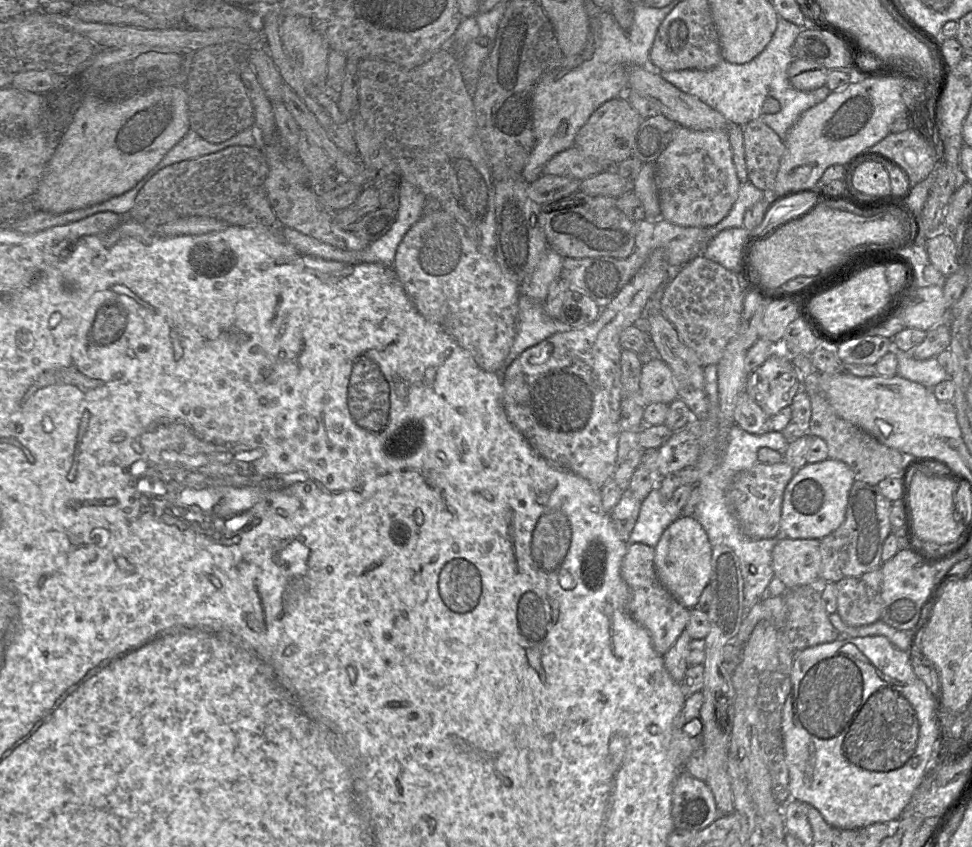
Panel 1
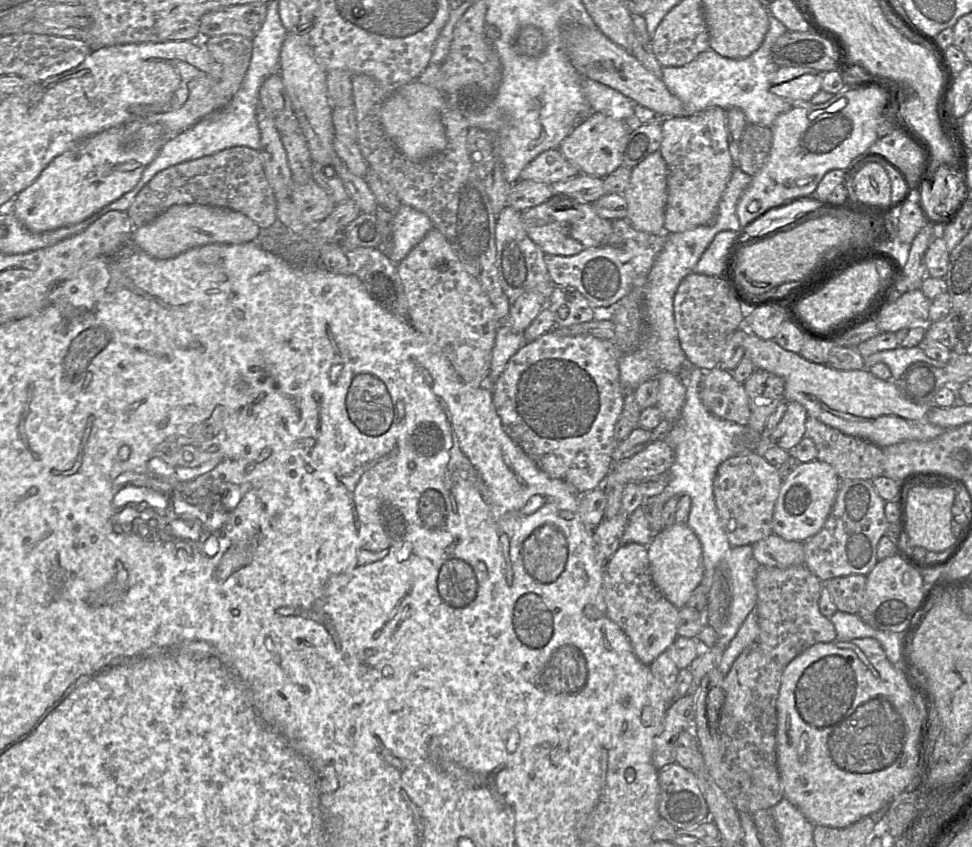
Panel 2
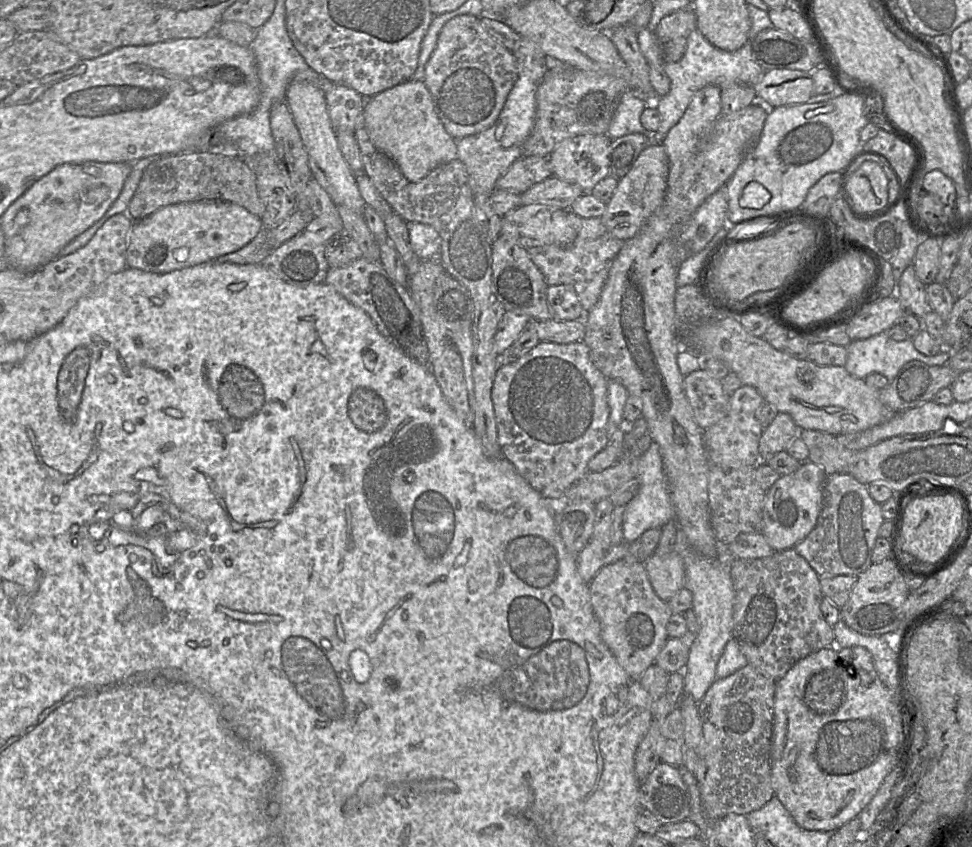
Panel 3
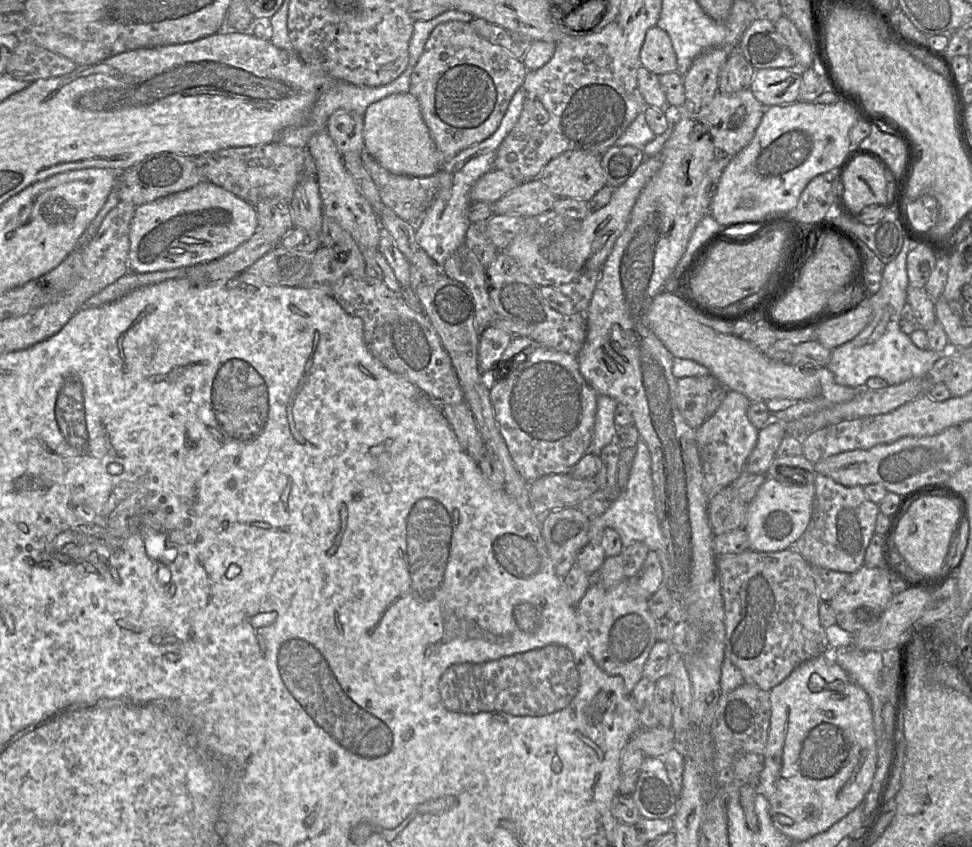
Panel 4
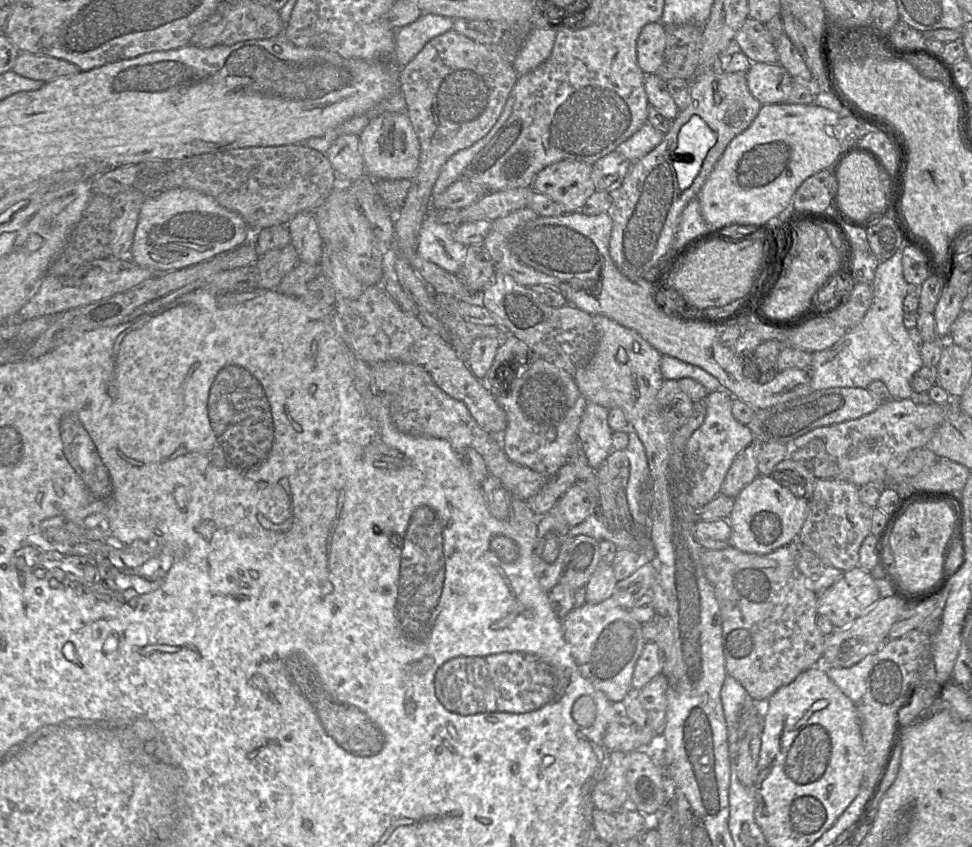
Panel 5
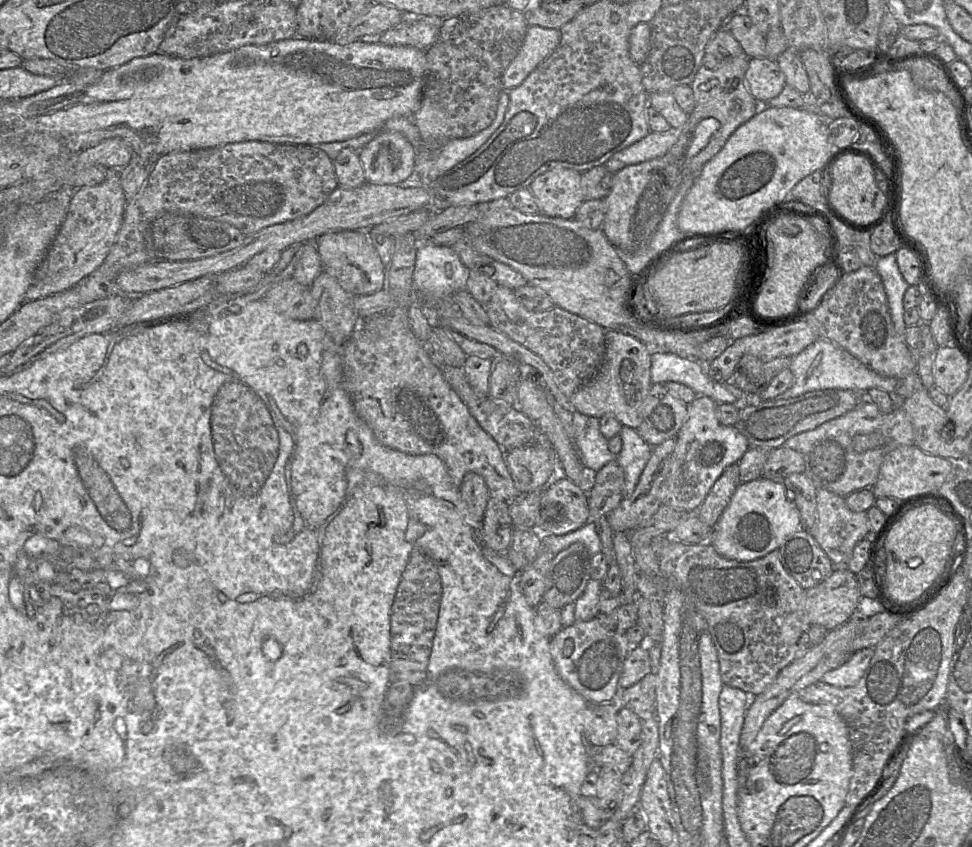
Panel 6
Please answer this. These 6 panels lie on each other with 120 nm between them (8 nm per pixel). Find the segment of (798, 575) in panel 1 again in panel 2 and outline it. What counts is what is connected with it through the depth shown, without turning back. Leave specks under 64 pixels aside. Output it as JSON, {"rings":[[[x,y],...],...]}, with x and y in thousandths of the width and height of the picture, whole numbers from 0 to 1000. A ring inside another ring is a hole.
{"rings":[[[793,630],[773,645],[775,658],[782,667],[808,672],[828,666],[827,641],[825,640],[809,639]]]}

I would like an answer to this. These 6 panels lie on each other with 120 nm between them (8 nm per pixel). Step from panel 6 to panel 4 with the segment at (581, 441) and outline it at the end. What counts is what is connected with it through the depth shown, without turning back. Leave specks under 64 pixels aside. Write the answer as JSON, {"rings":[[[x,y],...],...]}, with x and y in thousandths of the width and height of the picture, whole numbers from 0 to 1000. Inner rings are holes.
{"rings":[[[616,466],[614,471],[614,485],[612,491],[609,522],[606,534],[617,537],[618,531],[633,519],[636,503],[632,489],[636,475],[626,468]]]}

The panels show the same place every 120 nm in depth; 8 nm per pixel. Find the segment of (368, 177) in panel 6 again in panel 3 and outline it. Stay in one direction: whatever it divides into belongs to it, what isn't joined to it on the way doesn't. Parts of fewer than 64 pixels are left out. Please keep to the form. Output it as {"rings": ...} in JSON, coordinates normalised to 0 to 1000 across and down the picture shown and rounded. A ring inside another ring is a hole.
{"rings":[[[420,94],[379,116],[374,143],[384,171],[401,185],[422,215],[432,214],[448,197],[470,188],[470,165],[458,153],[435,94]]]}

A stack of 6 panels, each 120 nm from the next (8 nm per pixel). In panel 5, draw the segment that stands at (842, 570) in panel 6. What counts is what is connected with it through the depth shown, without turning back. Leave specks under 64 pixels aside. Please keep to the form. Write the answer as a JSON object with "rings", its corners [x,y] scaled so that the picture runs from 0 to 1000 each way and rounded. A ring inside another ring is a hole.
{"rings":[[[881,668],[842,701],[841,724],[851,728],[858,743],[865,743],[889,726],[905,706],[895,674]]]}

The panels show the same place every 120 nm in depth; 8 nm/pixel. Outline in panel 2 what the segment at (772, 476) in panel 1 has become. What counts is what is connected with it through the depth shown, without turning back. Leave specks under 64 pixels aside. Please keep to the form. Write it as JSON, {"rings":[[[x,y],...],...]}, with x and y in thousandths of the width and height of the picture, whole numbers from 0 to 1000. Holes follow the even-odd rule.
{"rings":[[[779,534],[760,536],[739,550],[734,569],[735,588],[742,621],[752,643],[774,643],[795,630],[796,597],[805,570],[800,553]]]}

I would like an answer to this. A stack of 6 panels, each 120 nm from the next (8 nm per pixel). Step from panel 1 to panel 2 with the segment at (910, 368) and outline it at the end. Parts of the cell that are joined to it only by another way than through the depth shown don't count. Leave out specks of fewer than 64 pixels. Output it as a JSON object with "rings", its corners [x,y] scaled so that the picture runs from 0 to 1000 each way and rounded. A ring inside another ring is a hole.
{"rings":[[[928,410],[921,412],[908,413],[889,421],[890,433],[894,436],[901,429],[912,430],[918,442],[918,449],[924,450],[931,437],[941,427],[953,427],[962,433],[971,433],[973,429],[957,423],[945,410]]]}

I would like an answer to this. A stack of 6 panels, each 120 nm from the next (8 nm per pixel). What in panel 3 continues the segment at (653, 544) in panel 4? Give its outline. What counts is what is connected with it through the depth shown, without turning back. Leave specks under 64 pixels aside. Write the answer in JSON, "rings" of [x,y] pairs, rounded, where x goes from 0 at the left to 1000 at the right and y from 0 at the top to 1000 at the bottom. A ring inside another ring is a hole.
{"rings":[[[673,521],[656,541],[654,567],[657,570],[656,582],[643,596],[641,608],[641,634],[646,642],[654,639],[664,627],[681,623],[687,615],[694,613],[694,601],[688,586],[678,527]]]}

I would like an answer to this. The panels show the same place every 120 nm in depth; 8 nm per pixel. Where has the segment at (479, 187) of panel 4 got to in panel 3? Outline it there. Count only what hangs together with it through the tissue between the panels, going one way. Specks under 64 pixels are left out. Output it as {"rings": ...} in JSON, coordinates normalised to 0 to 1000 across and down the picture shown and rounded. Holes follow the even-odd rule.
{"rings":[[[536,185],[511,213],[509,224],[537,229],[568,207],[565,185]]]}

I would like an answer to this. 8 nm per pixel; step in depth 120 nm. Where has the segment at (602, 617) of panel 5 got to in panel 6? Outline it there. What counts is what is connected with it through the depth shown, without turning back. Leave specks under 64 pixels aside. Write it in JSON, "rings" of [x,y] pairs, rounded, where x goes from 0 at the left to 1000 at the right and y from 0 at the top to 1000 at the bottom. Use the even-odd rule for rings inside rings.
{"rings":[[[612,728],[577,741],[566,754],[566,771],[571,789],[587,812],[607,831],[627,830],[634,825],[642,782],[650,766],[642,747],[623,743]]]}

